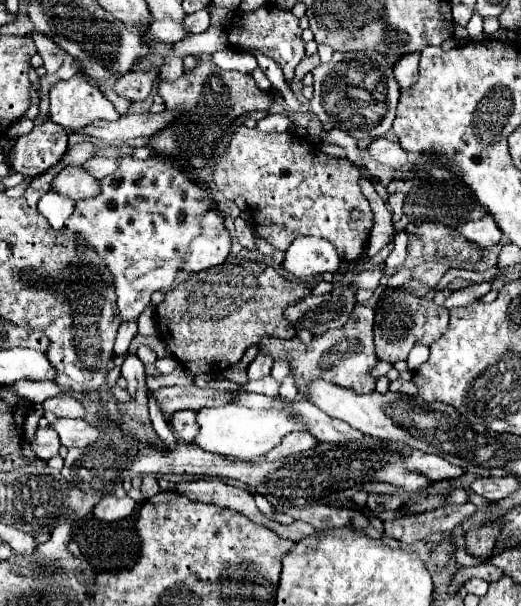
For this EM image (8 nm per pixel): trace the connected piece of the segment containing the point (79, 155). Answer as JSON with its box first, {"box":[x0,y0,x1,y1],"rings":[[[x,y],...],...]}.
{"box":[60,143,96,165],"rings":[[[76,143],[72,147],[68,147],[68,151],[64,153],[64,157],[60,159],[62,165],[82,165],[84,161],[88,161],[92,155],[96,155],[96,147],[92,143]]]}

